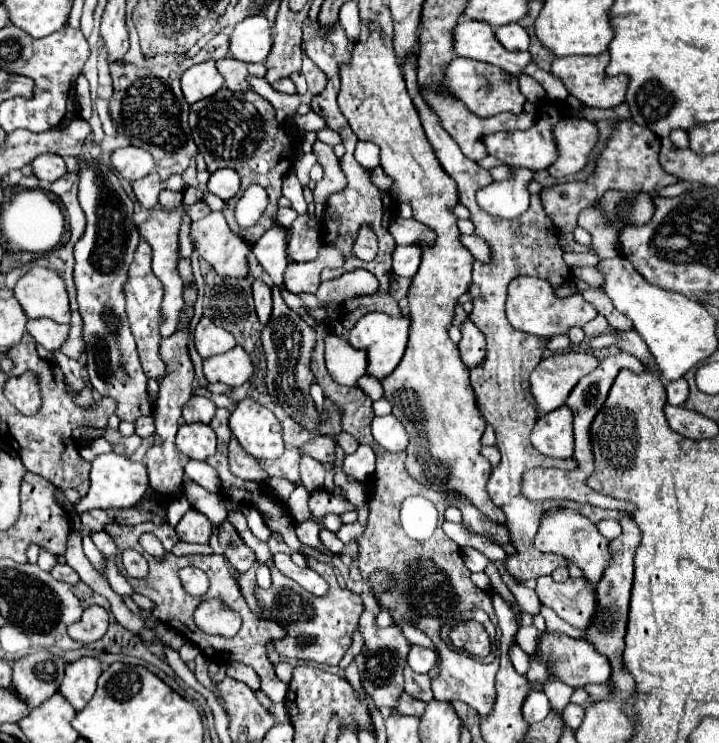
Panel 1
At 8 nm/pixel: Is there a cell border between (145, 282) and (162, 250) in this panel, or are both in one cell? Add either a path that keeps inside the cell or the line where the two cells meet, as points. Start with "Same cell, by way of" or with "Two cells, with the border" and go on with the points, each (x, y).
Two cells, with the border (142, 239), (148, 242), (148, 245), (152, 248), (152, 269), (155, 276), (163, 283), (162, 313), (164, 322), (161, 324), (160, 333), (164, 337)

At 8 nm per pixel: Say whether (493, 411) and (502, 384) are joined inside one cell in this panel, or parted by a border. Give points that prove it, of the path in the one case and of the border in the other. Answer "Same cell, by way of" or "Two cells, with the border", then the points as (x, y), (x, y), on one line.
Same cell, by way of (502, 398)

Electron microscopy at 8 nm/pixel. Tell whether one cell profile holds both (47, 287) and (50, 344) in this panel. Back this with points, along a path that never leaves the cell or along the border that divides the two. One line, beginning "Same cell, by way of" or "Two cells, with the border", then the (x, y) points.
Two cells, with the border (30, 319), (48, 318), (52, 321), (58, 322), (59, 324), (70, 325)

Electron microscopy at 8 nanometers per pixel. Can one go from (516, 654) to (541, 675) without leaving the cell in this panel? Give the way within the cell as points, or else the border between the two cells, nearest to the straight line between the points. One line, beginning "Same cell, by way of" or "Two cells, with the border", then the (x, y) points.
Two cells, with the border (526, 676), (527, 672), (529, 672), (529, 668), (531, 665), (530, 656)

